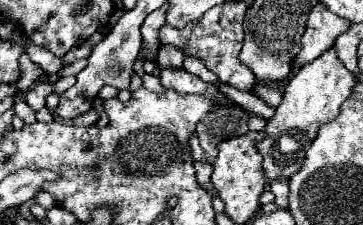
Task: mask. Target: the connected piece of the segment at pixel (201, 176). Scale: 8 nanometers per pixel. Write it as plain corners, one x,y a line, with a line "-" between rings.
194,160
196,166
196,180
198,184
207,192
211,193
213,190
212,182
210,182
210,172
212,172
212,164
202,164
198,160

